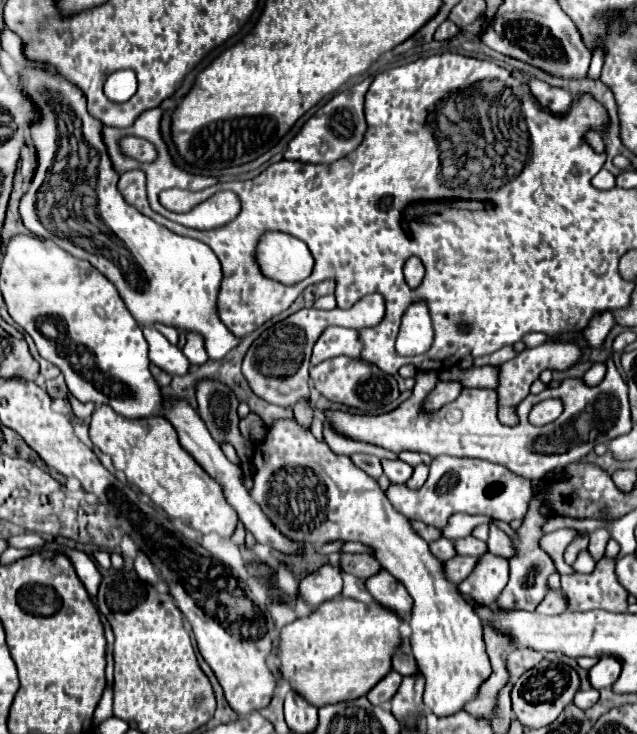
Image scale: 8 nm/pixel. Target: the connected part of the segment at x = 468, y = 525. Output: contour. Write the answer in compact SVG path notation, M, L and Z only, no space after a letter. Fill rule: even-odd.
M454 514L448 522L448 528L442 528L442 538L448 540L458 540L468 536L478 524L482 522L490 522L490 518L482 518L482 516L466 516L466 514Z

